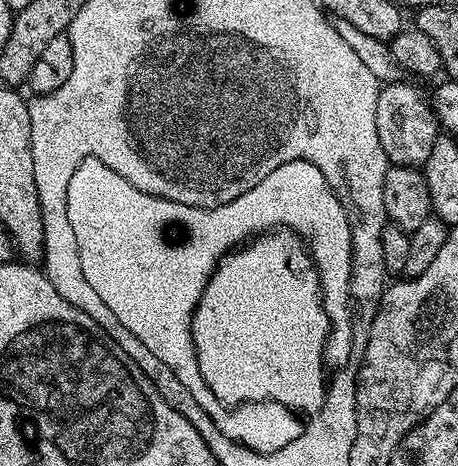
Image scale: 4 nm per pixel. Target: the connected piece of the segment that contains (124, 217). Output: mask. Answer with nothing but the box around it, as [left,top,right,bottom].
[69,157,353,415]

